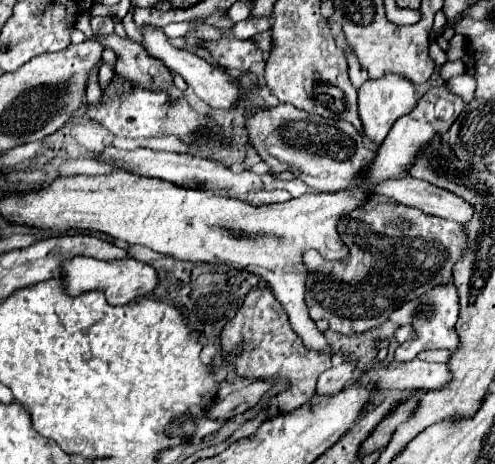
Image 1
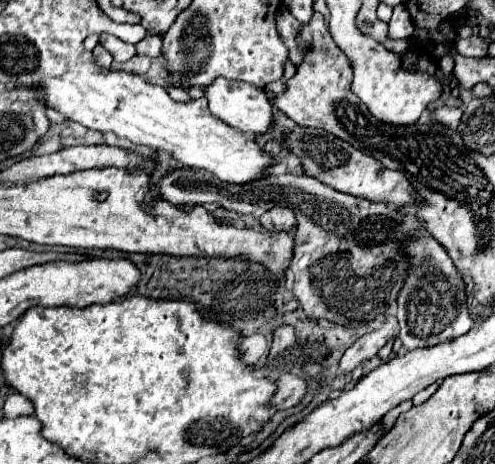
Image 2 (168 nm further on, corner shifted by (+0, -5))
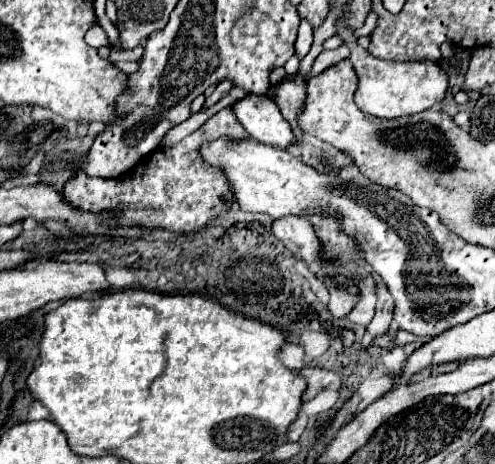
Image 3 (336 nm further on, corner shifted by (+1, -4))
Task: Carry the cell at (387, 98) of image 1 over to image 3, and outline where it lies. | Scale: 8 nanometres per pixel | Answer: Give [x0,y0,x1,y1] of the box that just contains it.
[335,18,449,118]

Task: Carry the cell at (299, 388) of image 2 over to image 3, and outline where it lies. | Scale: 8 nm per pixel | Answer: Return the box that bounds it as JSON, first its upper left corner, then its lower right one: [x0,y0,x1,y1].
[299,366,341,402]

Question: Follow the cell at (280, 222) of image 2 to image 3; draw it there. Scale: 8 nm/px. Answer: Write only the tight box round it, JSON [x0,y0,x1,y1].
[273,216,333,278]

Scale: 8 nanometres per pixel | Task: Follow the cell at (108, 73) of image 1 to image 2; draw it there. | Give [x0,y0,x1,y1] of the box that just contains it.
[100,33,136,61]

